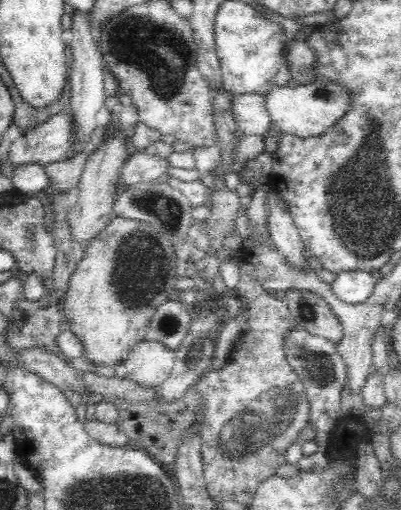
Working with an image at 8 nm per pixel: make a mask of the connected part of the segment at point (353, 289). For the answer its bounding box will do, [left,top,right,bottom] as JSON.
[331,270,377,305]

